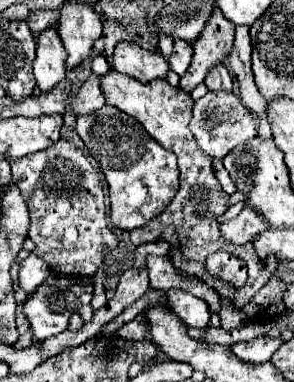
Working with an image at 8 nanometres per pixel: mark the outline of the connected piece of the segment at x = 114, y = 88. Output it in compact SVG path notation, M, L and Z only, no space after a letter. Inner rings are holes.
M110 69L106 75L98 77L100 89L108 105L118 107L120 111L132 115L142 123L142 127L164 147L176 153L178 157L178 169L180 169L180 189L176 197L170 201L170 205L156 217L150 219L146 227L140 227L136 231L130 231L130 241L134 245L150 243L164 239L170 243L170 259L184 275L198 277L206 281L210 287L218 291L220 297L232 297L236 307L242 309L254 293L266 283L266 279L272 277L276 271L278 259L266 257L260 259L254 249L248 245L230 245L222 239L222 233L218 229L216 215L222 215L228 209L228 195L222 191L218 179L212 175L212 159L204 151L200 151L198 143L194 141L188 123L192 119L192 105L194 99L188 91L182 91L180 87L170 87L164 79L154 79L154 83L138 83L138 79L130 79L128 75L122 75L114 69ZM228 249L230 253L236 253L236 257L244 259L248 265L248 279L244 287L218 287L218 279L214 279L206 269L206 257Z

